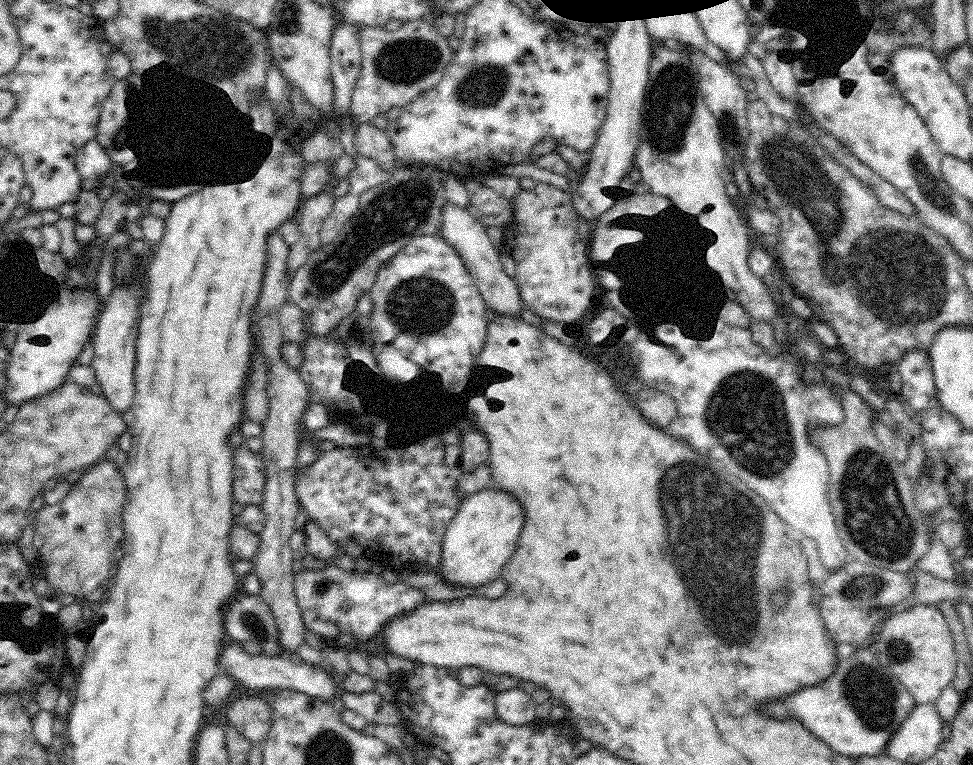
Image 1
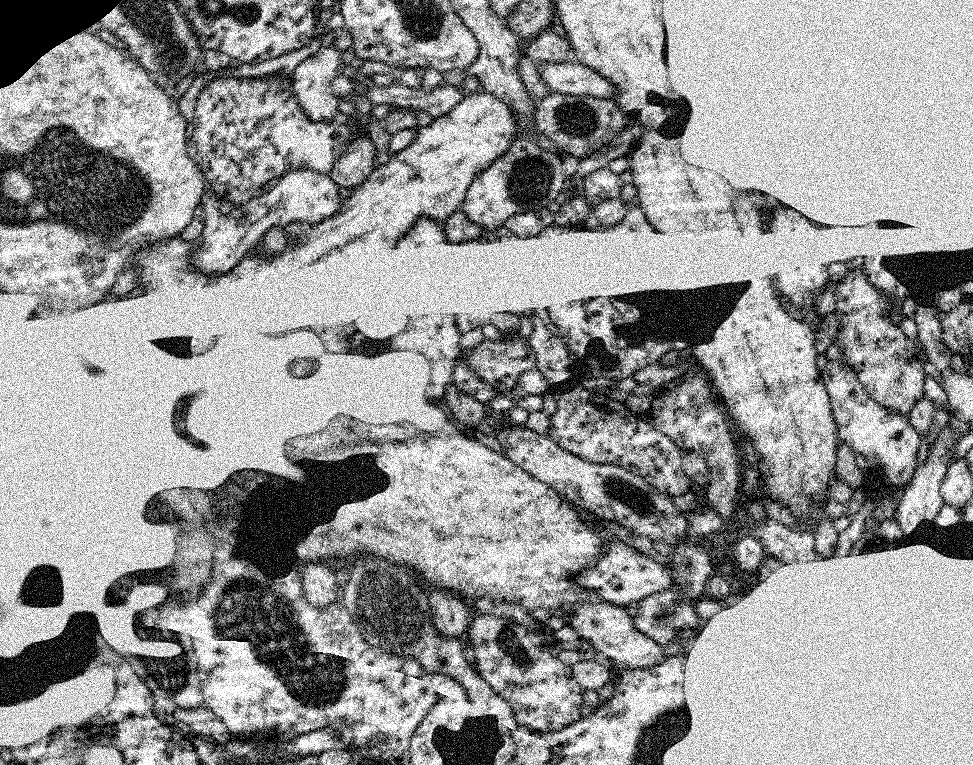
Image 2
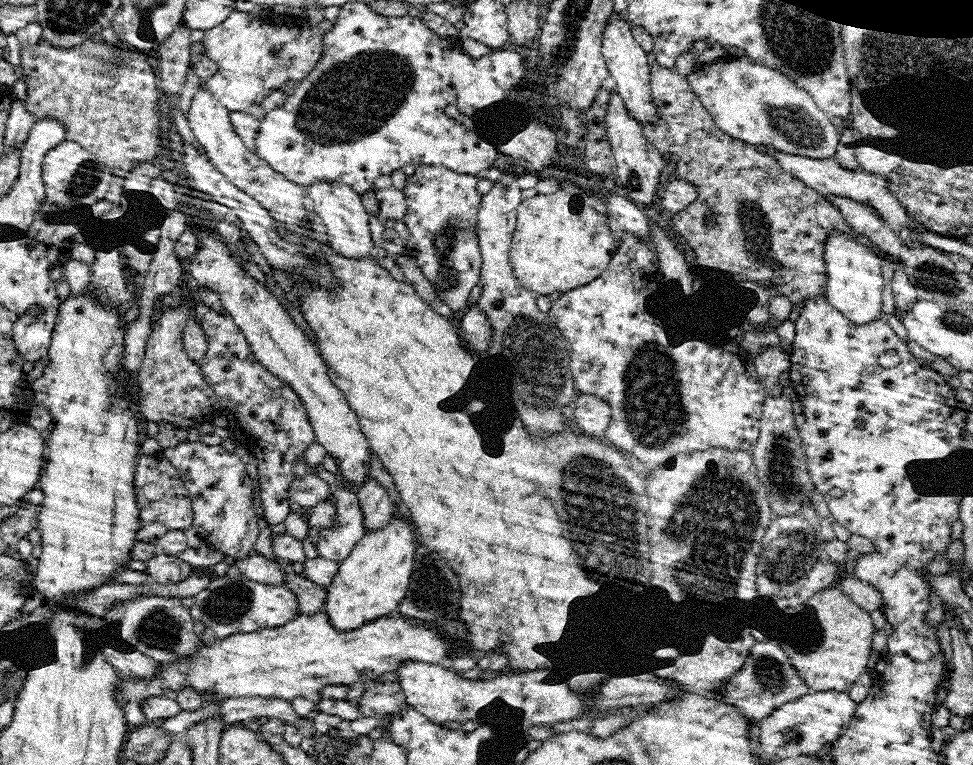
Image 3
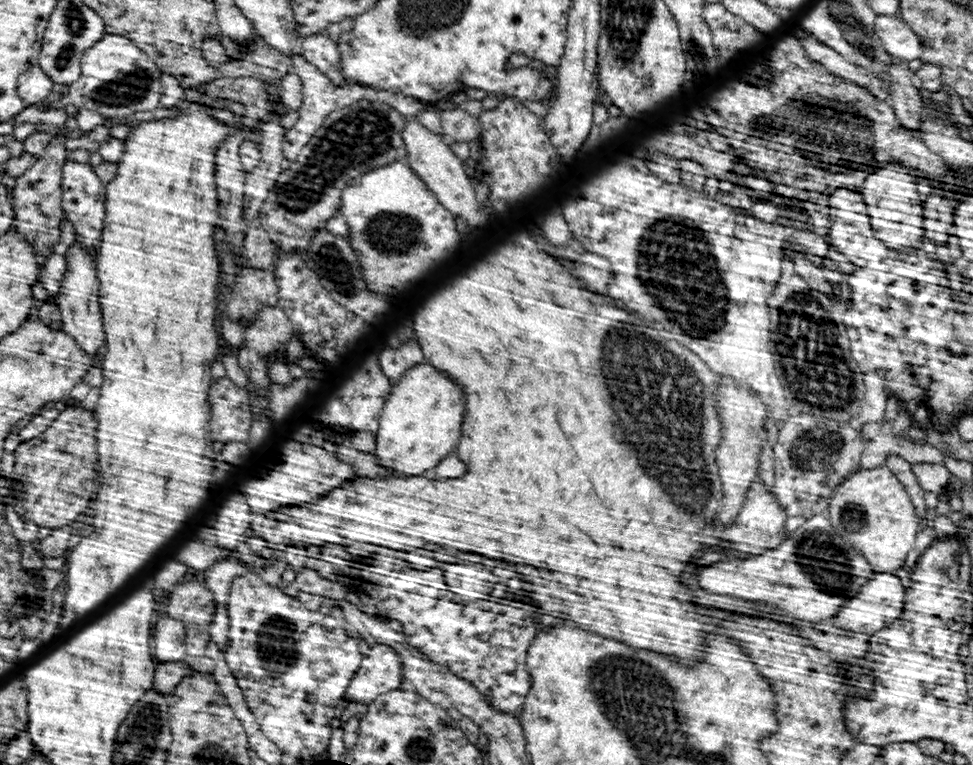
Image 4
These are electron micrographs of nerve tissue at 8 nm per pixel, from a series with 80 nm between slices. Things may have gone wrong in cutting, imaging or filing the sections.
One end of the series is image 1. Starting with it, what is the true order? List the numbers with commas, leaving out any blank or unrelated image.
1, 4, 2, 3

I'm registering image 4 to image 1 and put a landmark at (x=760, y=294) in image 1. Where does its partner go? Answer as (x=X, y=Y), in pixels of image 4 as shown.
(x=679, y=140)

